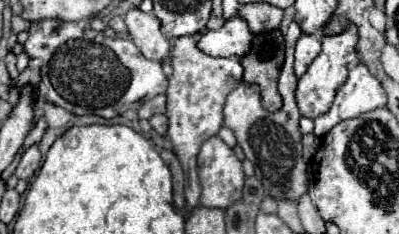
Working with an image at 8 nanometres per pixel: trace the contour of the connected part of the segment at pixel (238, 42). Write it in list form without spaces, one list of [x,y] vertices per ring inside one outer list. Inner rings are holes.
[[[241,17],[225,21],[217,31],[203,29],[197,47],[213,57],[243,57],[251,45],[251,31]]]

